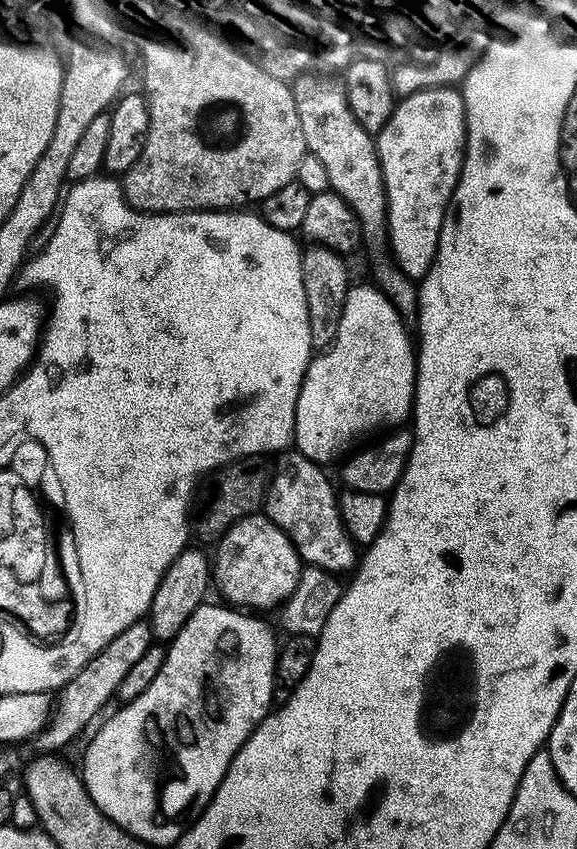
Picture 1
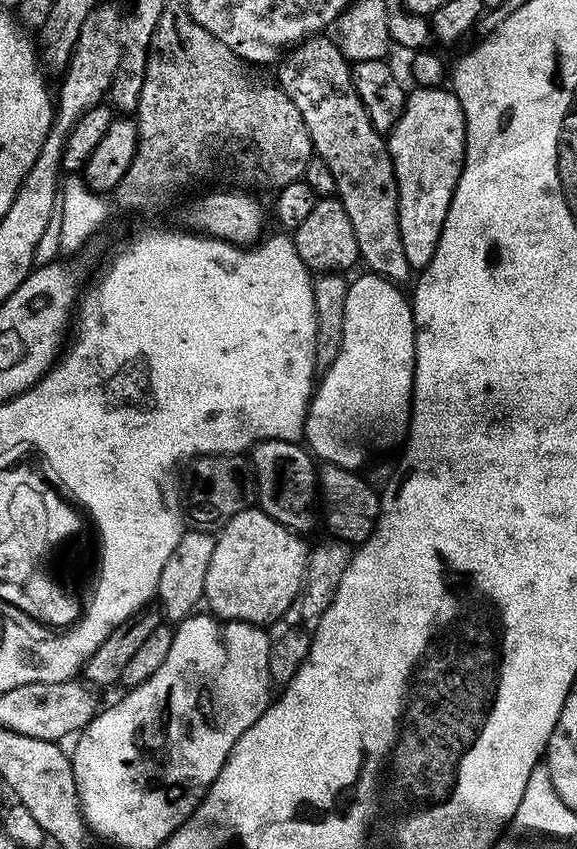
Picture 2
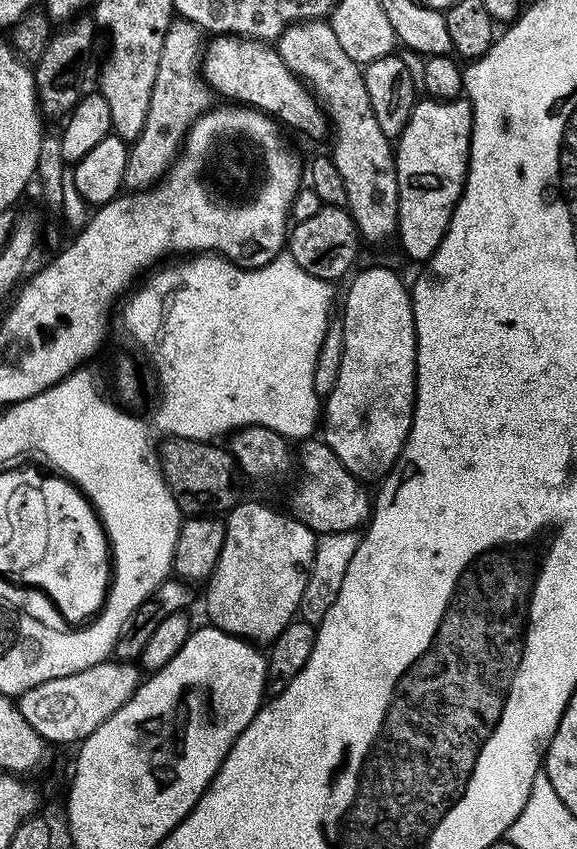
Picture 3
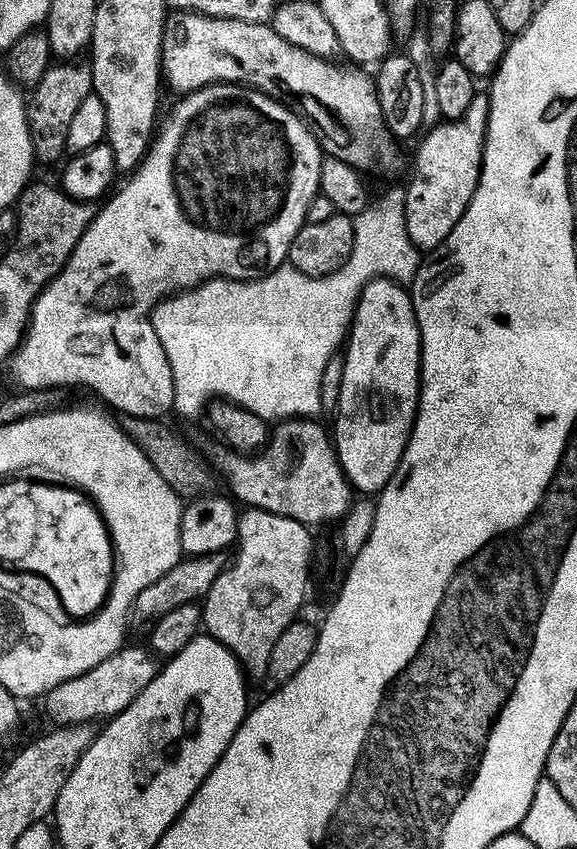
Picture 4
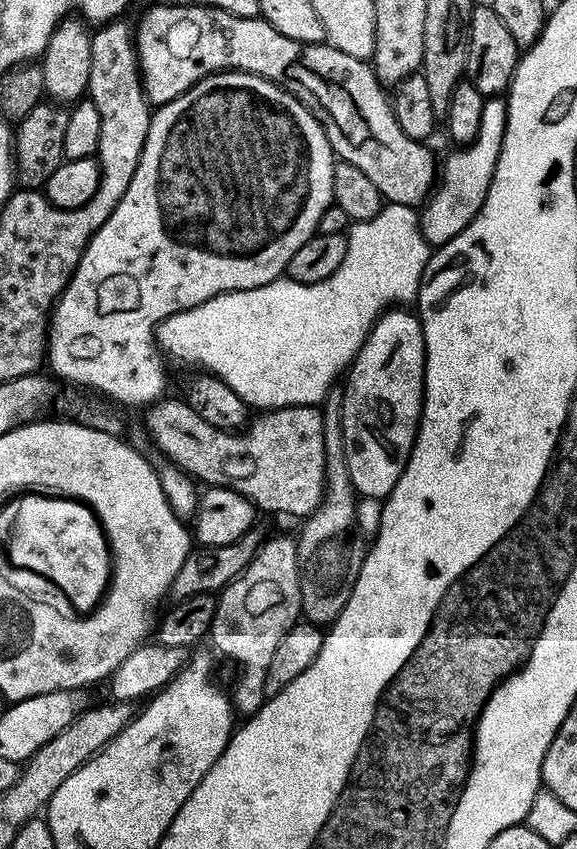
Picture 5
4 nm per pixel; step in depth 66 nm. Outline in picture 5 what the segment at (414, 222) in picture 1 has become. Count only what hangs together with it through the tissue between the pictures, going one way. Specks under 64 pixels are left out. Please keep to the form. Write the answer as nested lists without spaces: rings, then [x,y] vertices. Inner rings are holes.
[[[485,99],[482,122],[475,136],[469,143],[457,147],[457,152],[450,153],[442,160],[442,175],[439,177],[438,187],[429,195],[419,213],[420,233],[424,235],[429,246],[439,246],[454,238],[478,214],[496,169],[496,159],[504,137],[505,111],[506,104],[503,99]]]

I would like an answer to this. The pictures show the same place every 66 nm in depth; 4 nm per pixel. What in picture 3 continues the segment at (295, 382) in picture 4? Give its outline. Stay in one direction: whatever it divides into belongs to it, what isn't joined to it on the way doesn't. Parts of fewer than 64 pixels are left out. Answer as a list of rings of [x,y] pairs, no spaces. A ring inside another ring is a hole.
[[[196,254],[169,264],[172,264],[169,268],[160,266],[151,274],[145,275],[135,289],[136,296],[129,295],[123,301],[124,328],[128,331],[129,338],[140,348],[153,348],[152,360],[156,363],[156,376],[164,380],[164,385],[160,388],[160,405],[156,408],[157,430],[164,432],[165,437],[177,436],[186,440],[208,442],[213,438],[220,438],[216,436],[227,437],[237,428],[262,426],[274,430],[292,442],[309,439],[315,433],[312,432],[315,428],[317,431],[318,421],[322,416],[322,400],[314,390],[314,362],[318,362],[322,338],[330,323],[328,311],[331,310],[332,299],[336,296],[335,290],[332,289],[335,287],[329,281],[314,278],[314,274],[306,274],[306,270],[302,270],[298,262],[294,262],[294,258],[287,254],[275,256],[269,264],[261,268],[239,268],[215,254]]]

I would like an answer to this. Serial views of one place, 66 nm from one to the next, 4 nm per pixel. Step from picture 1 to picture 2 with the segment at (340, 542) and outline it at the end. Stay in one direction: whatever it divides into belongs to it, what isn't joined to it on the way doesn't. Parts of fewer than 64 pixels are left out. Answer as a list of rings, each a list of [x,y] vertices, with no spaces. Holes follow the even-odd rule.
[[[263,440],[250,449],[250,463],[256,477],[255,499],[262,511],[299,534],[307,534],[316,520],[318,524],[317,513],[311,512],[312,503],[318,500],[318,464],[303,443]]]

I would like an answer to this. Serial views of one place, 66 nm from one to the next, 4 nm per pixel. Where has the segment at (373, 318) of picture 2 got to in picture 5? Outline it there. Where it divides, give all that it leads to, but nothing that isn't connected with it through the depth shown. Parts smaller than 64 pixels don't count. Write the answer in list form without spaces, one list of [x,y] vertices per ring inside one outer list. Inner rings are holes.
[[[388,310],[381,314],[364,339],[360,353],[347,369],[342,387],[342,434],[352,486],[361,497],[387,498],[398,478],[402,478],[402,470],[416,441],[416,431],[420,429],[420,412],[424,408],[424,331],[419,315],[412,313],[411,316],[408,310]]]

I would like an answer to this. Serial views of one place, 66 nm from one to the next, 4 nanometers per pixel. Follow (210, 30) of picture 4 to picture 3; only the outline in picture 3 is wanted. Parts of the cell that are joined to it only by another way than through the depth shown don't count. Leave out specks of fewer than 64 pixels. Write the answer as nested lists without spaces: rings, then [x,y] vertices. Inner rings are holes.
[[[231,34],[213,35],[203,53],[202,76],[213,93],[221,92],[232,99],[229,101],[259,108],[275,117],[281,125],[289,124],[300,132],[316,132],[320,128],[322,112],[315,95],[288,69],[286,62],[282,62],[271,43]]]

